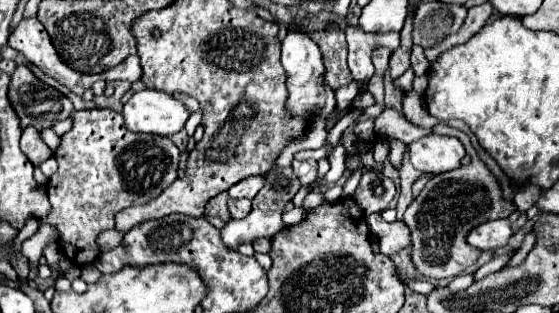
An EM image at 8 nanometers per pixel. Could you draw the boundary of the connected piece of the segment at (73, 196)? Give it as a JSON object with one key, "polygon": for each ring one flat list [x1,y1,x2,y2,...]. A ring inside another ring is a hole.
{"polygon":[[97,108,73,112,73,128,63,134,55,160,59,168,47,182,51,212,39,224,49,224,57,230,63,254,73,264,87,266,101,254,95,238,99,232,115,228,115,214,119,210,145,204,175,182,179,150,169,138,135,134,125,128,121,114]]}

